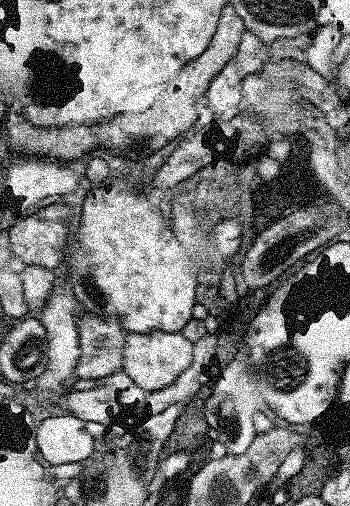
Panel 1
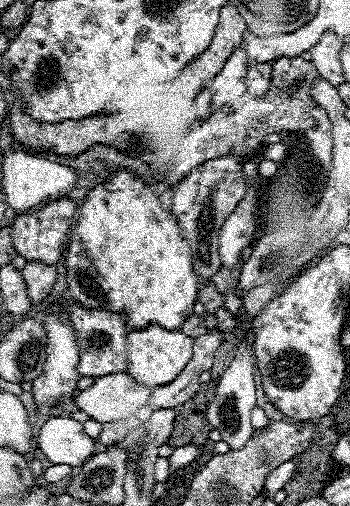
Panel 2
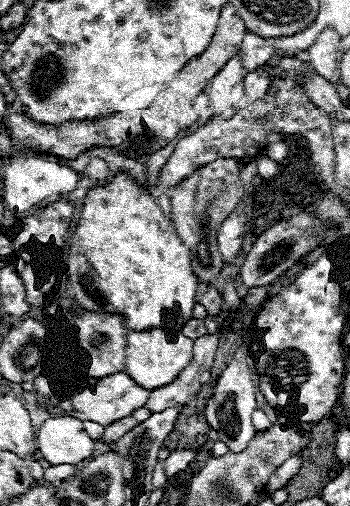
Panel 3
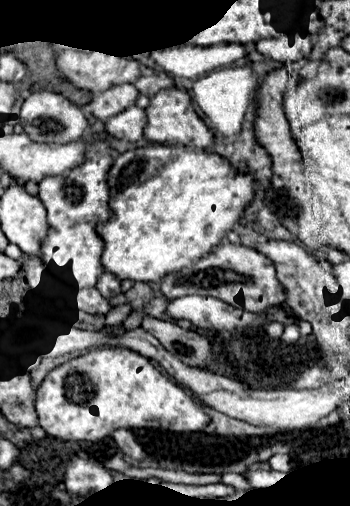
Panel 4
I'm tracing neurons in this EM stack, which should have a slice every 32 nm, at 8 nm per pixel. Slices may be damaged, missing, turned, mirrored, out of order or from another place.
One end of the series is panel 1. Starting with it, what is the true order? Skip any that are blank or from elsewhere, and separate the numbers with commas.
1, 3, 2, 4

